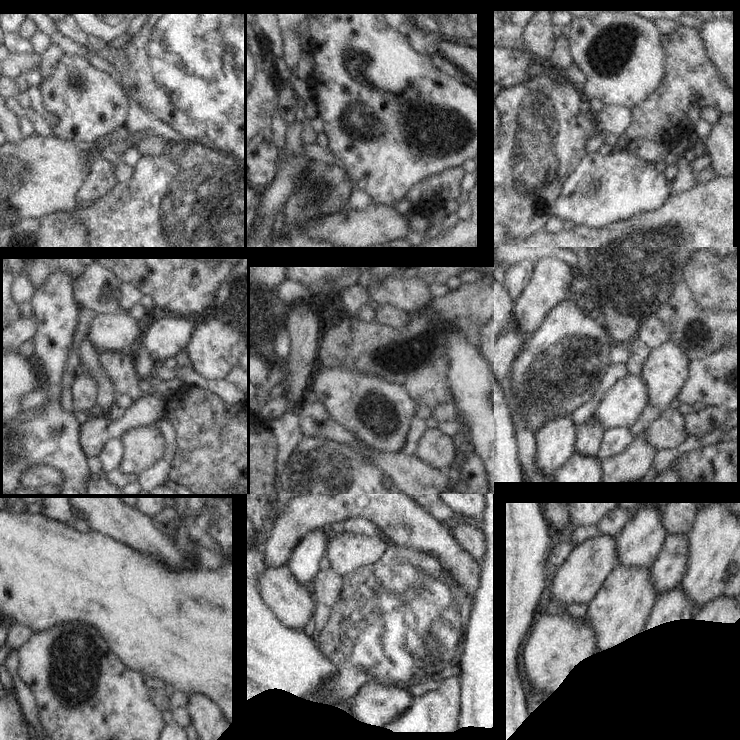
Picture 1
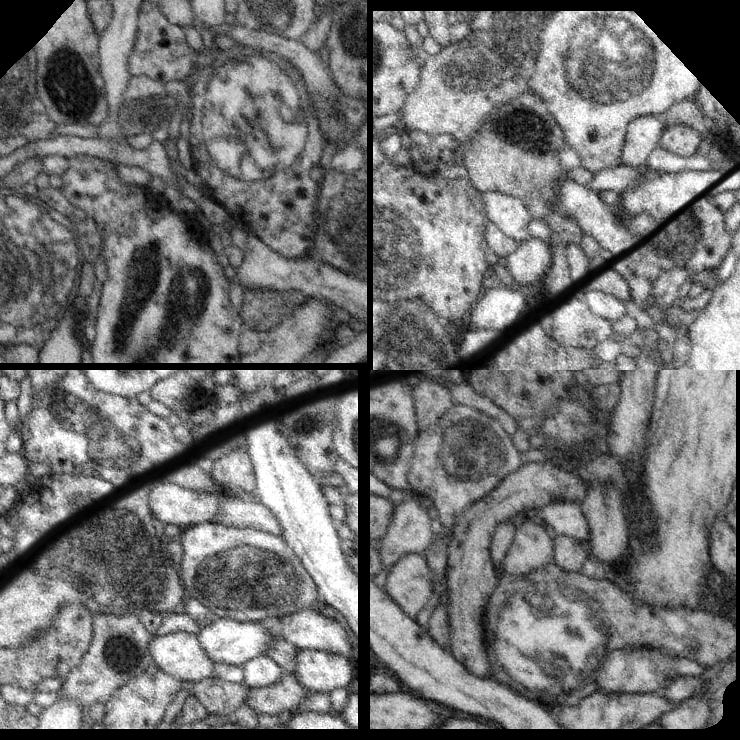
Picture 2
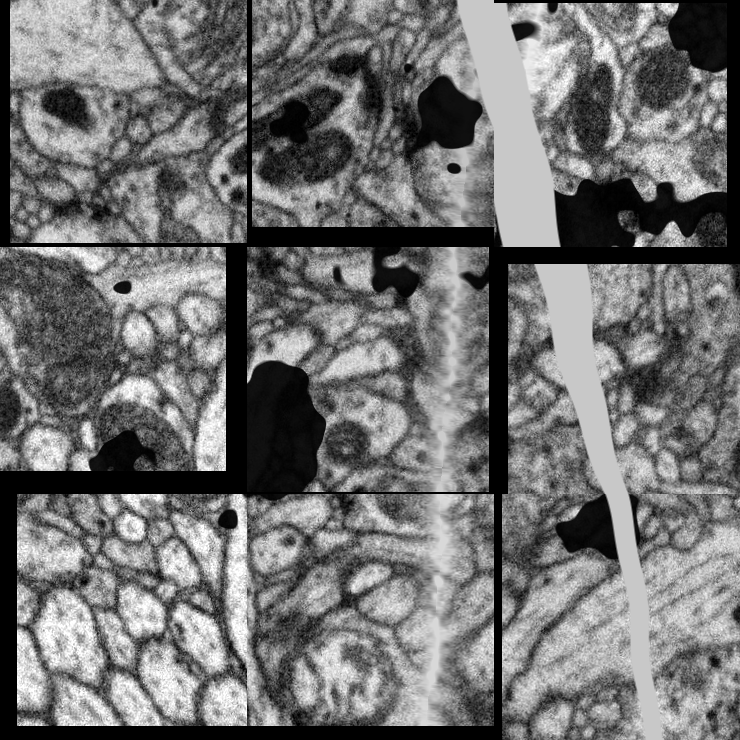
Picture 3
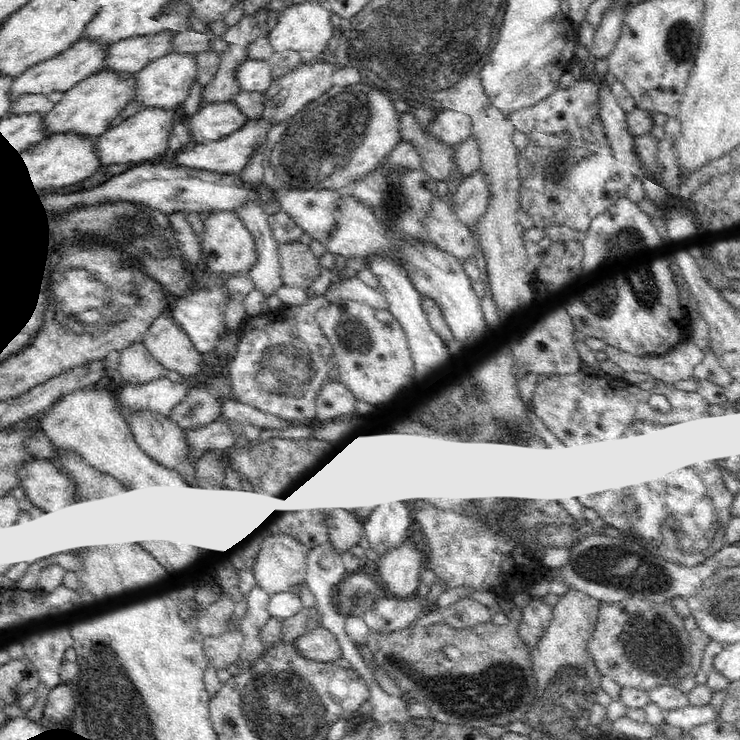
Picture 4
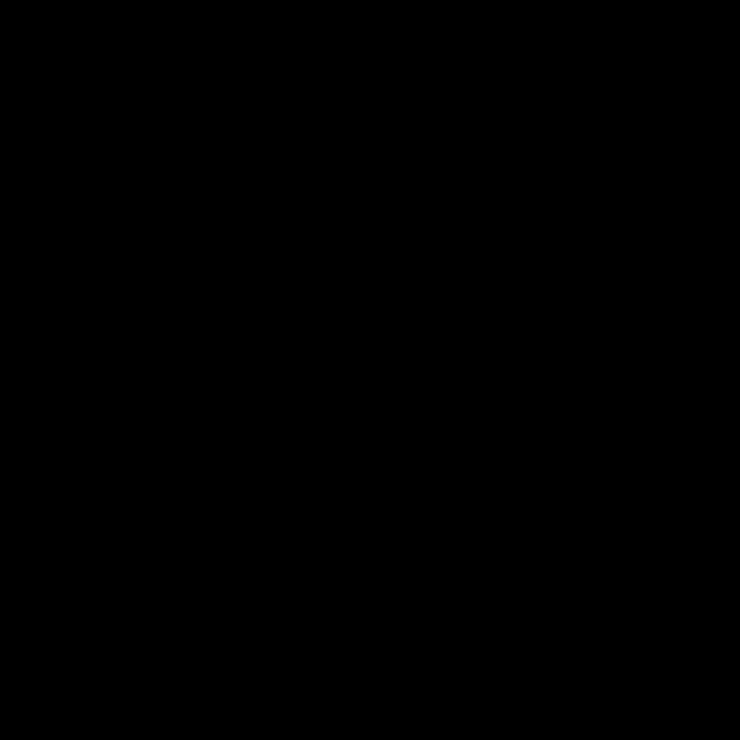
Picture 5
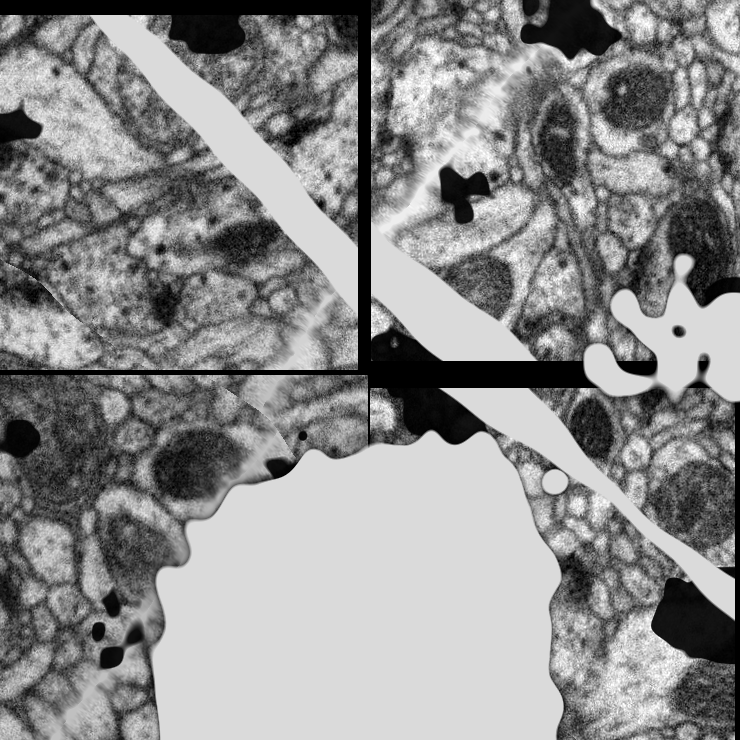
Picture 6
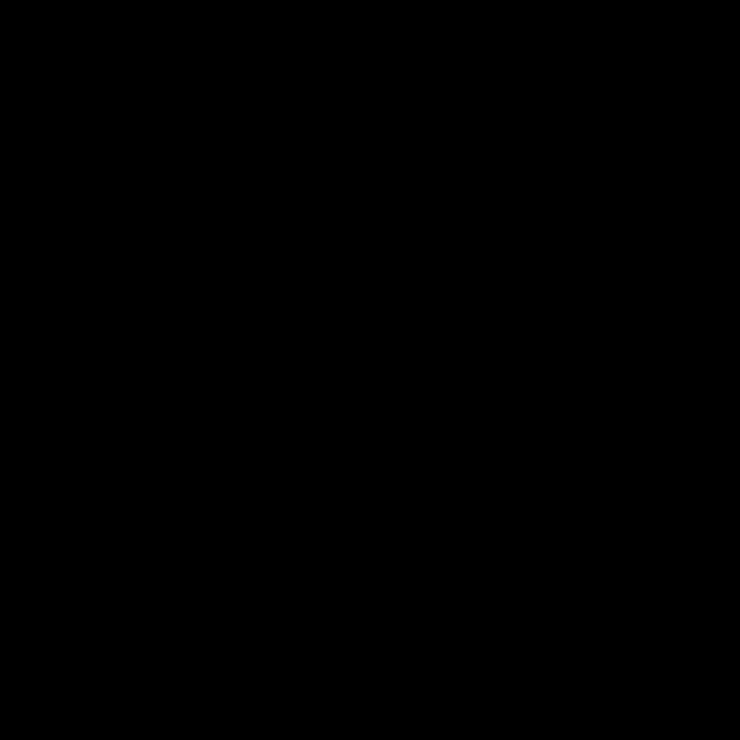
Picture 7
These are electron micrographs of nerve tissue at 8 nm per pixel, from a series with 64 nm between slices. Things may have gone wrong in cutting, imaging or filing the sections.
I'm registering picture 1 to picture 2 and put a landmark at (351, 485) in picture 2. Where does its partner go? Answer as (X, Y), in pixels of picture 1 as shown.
(425, 422)

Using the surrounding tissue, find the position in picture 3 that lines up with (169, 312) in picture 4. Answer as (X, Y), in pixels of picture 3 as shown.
(355, 603)

